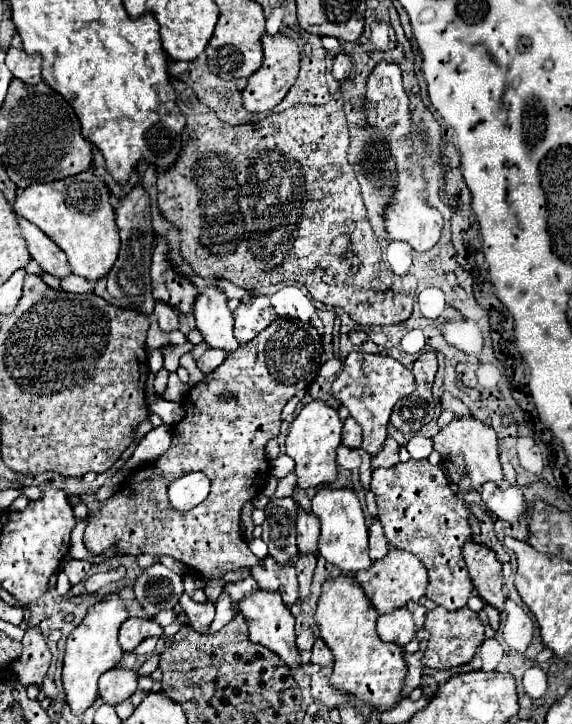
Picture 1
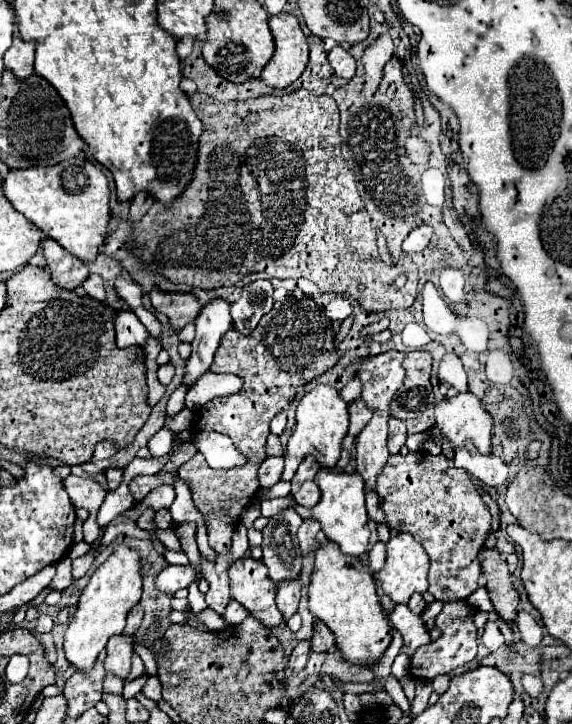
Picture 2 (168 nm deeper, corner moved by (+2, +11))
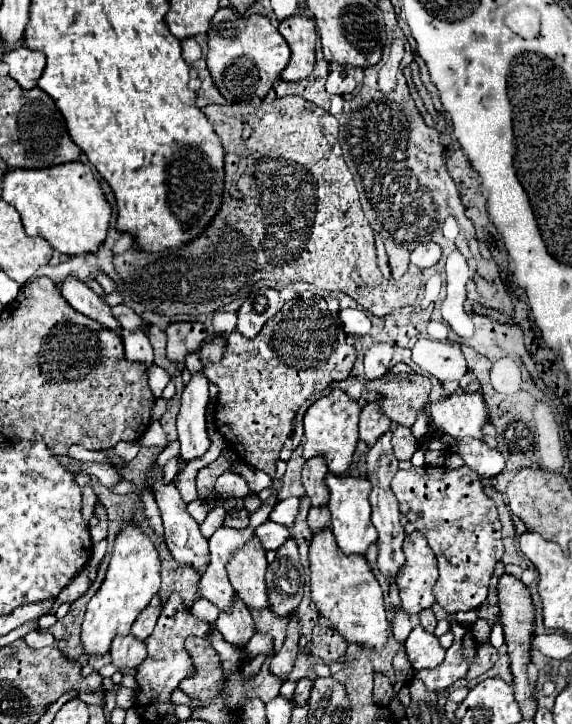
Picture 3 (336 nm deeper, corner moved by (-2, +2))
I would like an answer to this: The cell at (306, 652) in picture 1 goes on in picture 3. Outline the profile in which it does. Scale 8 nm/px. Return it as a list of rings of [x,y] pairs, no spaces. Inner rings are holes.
[[[303,676],[303,678],[297,682],[297,686],[295,686],[295,694],[293,694],[293,702],[295,702],[297,706],[299,706],[299,704],[305,704],[305,702],[309,700],[311,686],[313,686],[313,682],[311,682],[307,676]]]

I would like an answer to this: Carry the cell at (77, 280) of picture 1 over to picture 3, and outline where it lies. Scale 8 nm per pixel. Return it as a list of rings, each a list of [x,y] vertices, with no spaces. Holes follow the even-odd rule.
[[[125,304],[111,306],[111,314],[113,314],[113,316],[119,320],[121,328],[125,328],[125,330],[129,330],[129,332],[139,330],[139,328],[141,328],[141,324],[143,324],[141,316],[137,316],[137,314],[135,314],[131,308],[127,308]]]

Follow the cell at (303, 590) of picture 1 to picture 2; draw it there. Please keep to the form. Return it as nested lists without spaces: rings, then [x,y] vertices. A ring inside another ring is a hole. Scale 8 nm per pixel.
[[[303,519],[301,527],[299,527],[299,533],[297,533],[303,555],[307,555],[307,553],[313,549],[315,537],[317,537],[319,531],[321,531],[321,525],[317,525],[317,521],[313,521],[313,519]]]

